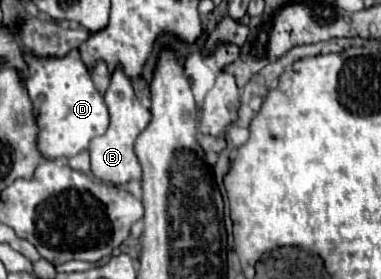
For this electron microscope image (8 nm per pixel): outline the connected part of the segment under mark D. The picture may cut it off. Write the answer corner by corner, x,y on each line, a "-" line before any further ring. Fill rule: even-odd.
75,49
61,59
37,59
25,53
25,61
29,63
29,79
25,81
25,87
29,89
33,111
37,115
39,147
43,157
73,157
85,151
93,137
105,133
109,125
109,113
103,97
97,93
91,81
85,63
79,57
79,51

